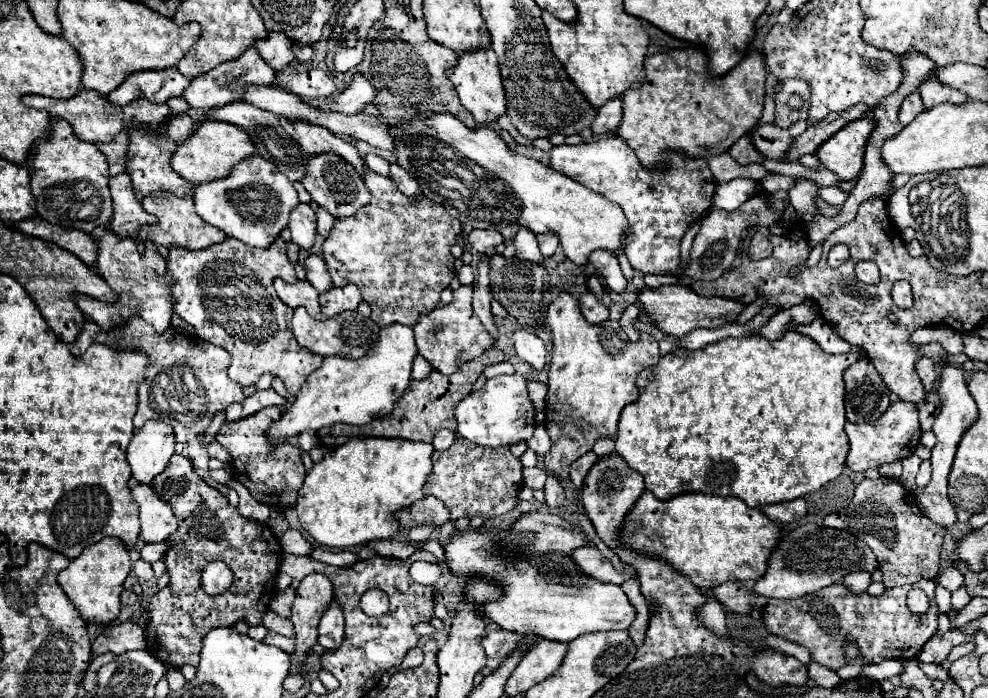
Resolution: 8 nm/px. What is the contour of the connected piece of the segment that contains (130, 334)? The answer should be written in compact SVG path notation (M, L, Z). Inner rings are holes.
M132 317L122 329L114 329L114 333L104 333L96 323L86 321L82 333L70 351L78 357L86 351L84 337L94 337L98 343L104 343L116 351L142 351L148 355L150 363L146 367L146 377L138 389L138 411L134 415L134 431L142 429L148 419L162 419L172 425L176 443L190 443L198 435L204 435L212 423L212 417L224 411L230 403L242 403L242 387L236 385L226 369L230 365L230 353L222 347L216 347L200 337L186 337L182 333L174 333L168 329L166 333L156 333L152 325L142 321L142 317ZM138 331L150 331L150 337L134 337Z

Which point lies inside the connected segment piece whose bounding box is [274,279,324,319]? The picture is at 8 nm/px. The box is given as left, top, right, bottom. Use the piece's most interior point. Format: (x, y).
(300, 294)

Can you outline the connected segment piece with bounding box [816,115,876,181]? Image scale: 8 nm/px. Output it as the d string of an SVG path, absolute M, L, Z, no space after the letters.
M872 115L848 123L832 139L818 147L816 151L818 159L840 179L844 181L858 179L864 167L864 149L874 127L876 121Z

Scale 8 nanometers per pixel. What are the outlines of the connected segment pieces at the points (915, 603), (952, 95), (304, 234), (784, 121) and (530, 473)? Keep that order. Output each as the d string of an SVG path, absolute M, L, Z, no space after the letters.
M919 588L912 589L908 593L907 604L909 609L915 614L921 614L929 608L928 597Z
M936 77L924 79L924 81L920 83L920 89L918 89L918 91L920 91L922 103L924 103L926 109L936 107L936 105L946 103L946 101L948 101L948 103L956 103L956 105L968 101L968 97L966 97L964 93L960 93L958 89L954 89L954 87L950 87L950 85L944 85L944 83L938 81Z
M298 205L290 213L290 231L292 231L292 241L298 243L302 249L310 249L316 239L316 213L312 211L310 205Z
M786 97L782 101L776 101L776 121L774 121L774 125L788 129L792 123L796 123L800 119L806 121L808 111L790 111L788 105L786 105Z
M530 467L530 469L522 471L522 481L530 489L542 489L546 483L546 477L548 477L548 473L542 467Z

